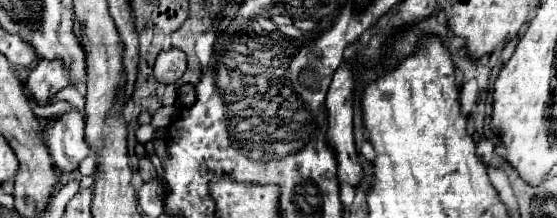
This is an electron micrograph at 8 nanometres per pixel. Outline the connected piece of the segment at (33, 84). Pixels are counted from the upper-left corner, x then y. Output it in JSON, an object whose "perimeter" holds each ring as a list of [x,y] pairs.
{"perimeter":[[[39,60],[35,70],[31,70],[27,82],[25,82],[25,94],[33,98],[39,106],[47,106],[51,98],[67,88],[71,82],[65,78],[65,68],[57,60]]]}

